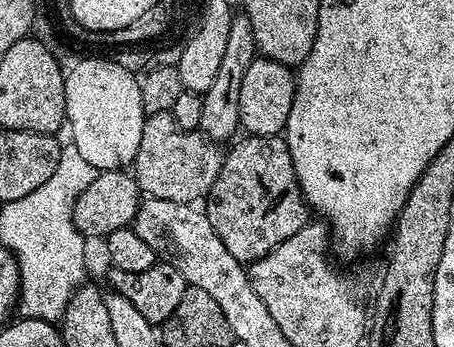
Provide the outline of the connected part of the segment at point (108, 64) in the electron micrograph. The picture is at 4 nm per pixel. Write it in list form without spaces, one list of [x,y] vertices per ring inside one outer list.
[[[113,58],[82,59],[65,72],[66,123],[74,134],[72,144],[98,172],[126,169],[140,149],[140,133],[146,120],[136,75],[121,68]]]

